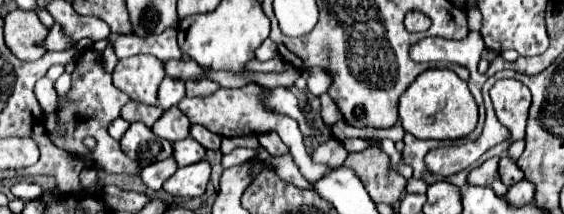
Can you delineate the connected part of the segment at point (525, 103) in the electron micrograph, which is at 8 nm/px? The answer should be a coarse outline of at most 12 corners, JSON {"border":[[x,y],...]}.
{"border":[[517,79],[491,87],[497,119],[523,139],[531,91]]}

